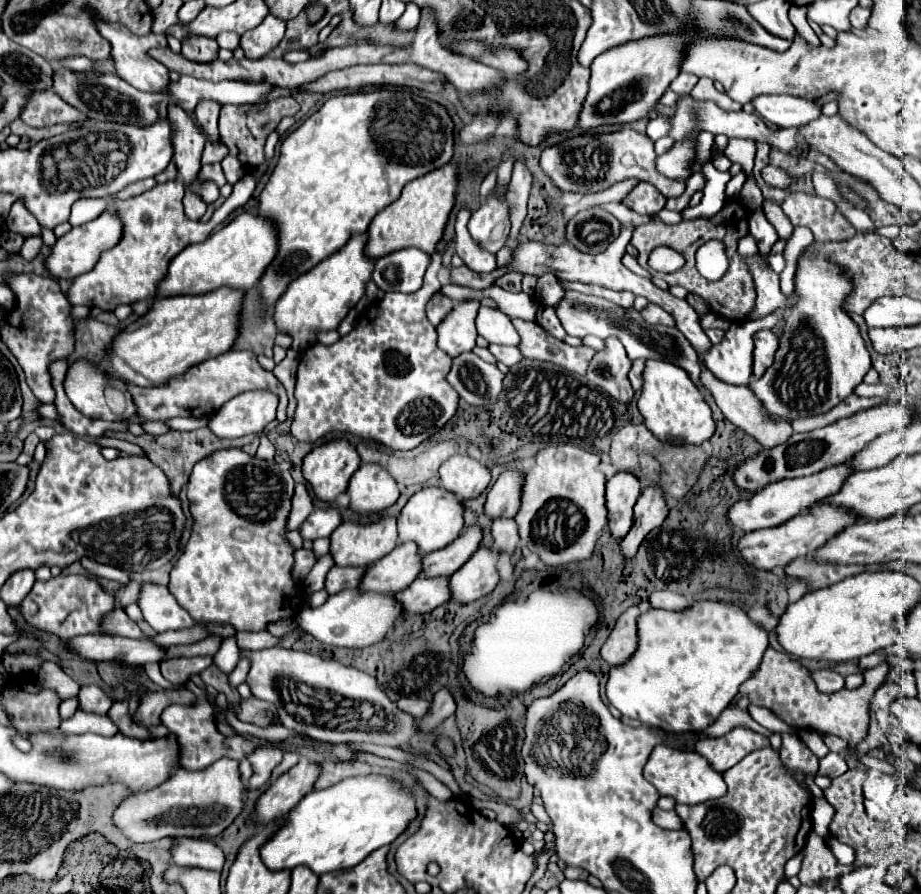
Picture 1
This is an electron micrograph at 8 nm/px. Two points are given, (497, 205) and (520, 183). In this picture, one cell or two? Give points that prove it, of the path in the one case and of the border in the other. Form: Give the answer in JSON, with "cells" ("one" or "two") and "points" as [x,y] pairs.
{"cells":"two","points":[[508,243],[512,227],[510,216],[511,204],[510,201],[507,199],[507,195],[509,192],[509,184]]}

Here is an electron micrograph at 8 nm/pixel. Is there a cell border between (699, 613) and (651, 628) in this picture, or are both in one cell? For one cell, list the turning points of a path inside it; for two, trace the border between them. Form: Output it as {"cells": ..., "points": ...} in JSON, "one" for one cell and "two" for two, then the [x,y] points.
{"cells":"one","points":[[663,633]]}

